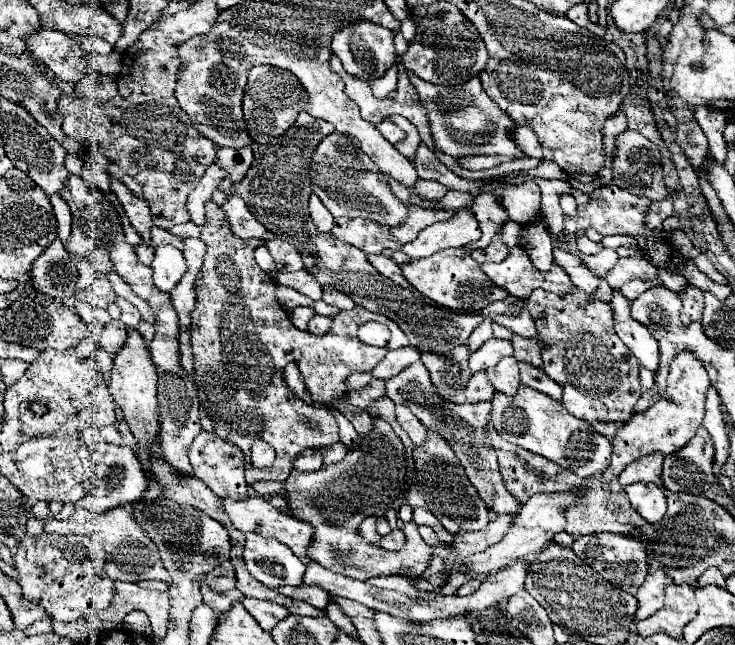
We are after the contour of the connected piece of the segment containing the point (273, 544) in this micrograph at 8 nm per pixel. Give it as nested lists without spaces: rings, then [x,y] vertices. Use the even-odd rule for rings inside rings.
[[[252,532],[246,534],[244,562],[246,562],[248,572],[268,588],[278,588],[278,586],[284,586],[284,584],[300,586],[302,576],[304,576],[304,568],[306,568],[304,562],[300,562],[300,558],[296,558],[296,554],[292,554],[292,550],[288,550],[288,546],[284,546],[276,540],[264,538],[260,534],[252,534]]]

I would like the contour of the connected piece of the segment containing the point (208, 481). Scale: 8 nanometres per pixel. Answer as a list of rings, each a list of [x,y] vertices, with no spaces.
[[[200,432],[190,446],[190,462],[194,468],[194,476],[200,478],[218,498],[246,498],[248,484],[244,480],[244,458],[242,450],[230,442],[224,442],[220,436],[210,432]]]

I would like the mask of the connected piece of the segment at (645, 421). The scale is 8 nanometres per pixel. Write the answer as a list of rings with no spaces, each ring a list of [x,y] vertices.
[[[682,350],[670,364],[668,374],[668,386],[666,394],[648,410],[634,414],[612,438],[612,462],[608,466],[610,474],[602,474],[604,482],[612,482],[612,478],[618,478],[620,472],[634,460],[642,458],[644,454],[662,452],[670,454],[680,450],[700,428],[704,418],[704,400],[708,390],[708,372],[704,370],[702,362],[692,354],[692,350]]]

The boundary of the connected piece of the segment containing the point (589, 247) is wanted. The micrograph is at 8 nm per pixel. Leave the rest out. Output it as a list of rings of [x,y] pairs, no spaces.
[[[578,236],[576,238],[576,246],[580,248],[582,254],[598,254],[602,250],[600,242],[592,242],[588,236]]]

